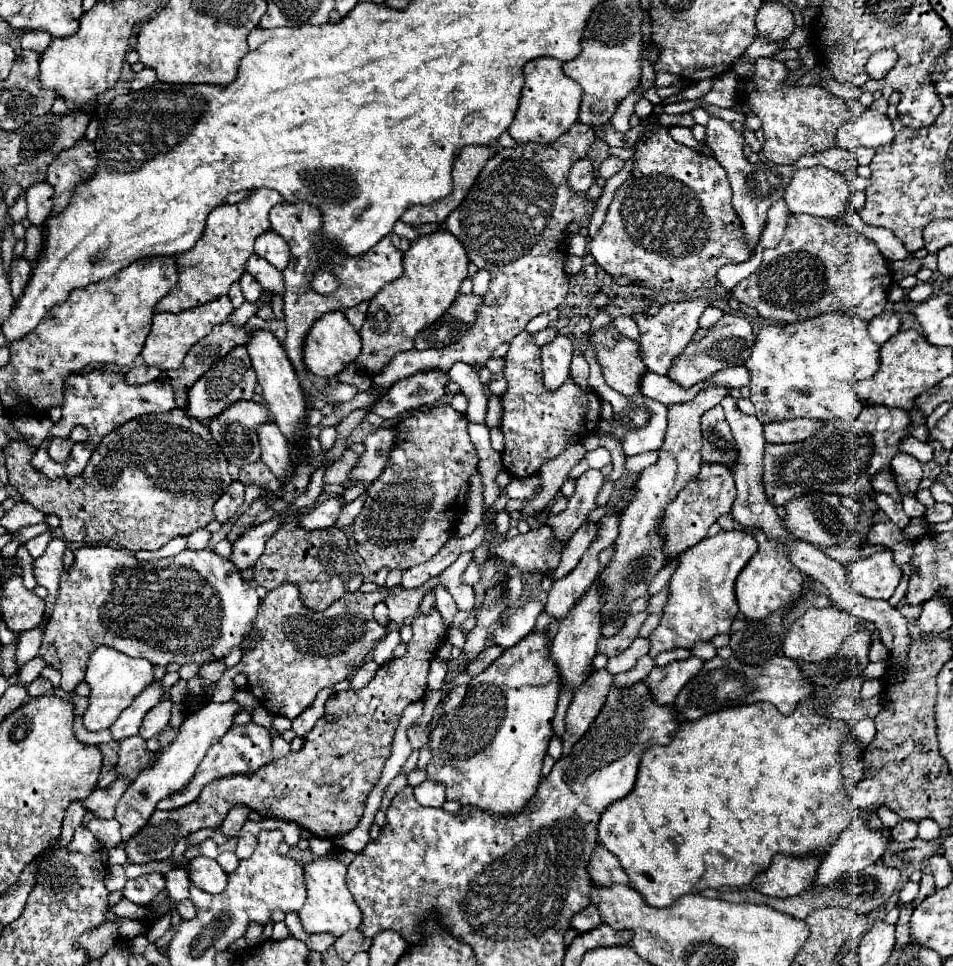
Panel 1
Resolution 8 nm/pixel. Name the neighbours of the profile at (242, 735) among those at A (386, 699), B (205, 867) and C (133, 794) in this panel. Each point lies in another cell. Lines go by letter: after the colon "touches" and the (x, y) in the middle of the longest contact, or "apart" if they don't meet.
A: touches (211, 781)
B: apart
C: touches (197, 767)

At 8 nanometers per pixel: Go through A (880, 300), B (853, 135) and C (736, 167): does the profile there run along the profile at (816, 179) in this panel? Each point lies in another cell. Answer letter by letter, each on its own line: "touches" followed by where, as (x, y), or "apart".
A: touches (812, 215)
B: apart
C: touches (787, 184)

